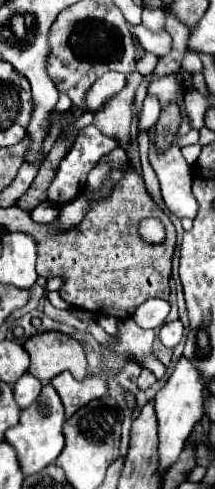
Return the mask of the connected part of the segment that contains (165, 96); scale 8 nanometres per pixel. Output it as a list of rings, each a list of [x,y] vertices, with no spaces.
[[[173,75],[163,77],[163,79],[153,79],[147,91],[159,97],[161,107],[165,107],[165,105],[169,105],[169,101],[175,101],[175,99],[181,97],[181,91],[177,89],[177,83],[175,83]]]

